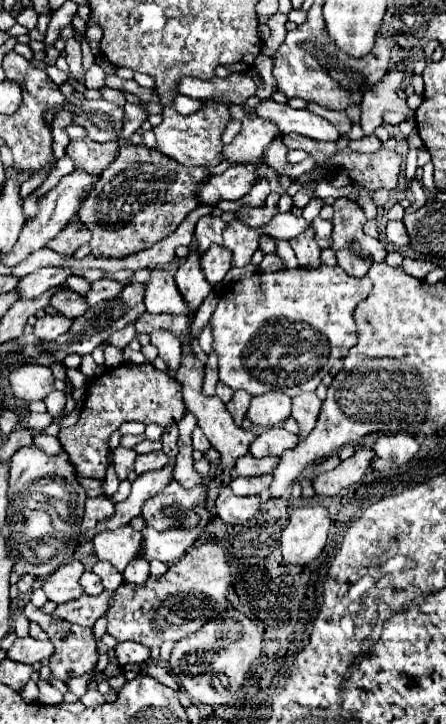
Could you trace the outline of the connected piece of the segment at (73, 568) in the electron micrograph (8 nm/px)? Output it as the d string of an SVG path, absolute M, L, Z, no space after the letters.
M70 561L58 567L42 585L46 597L56 603L66 603L78 599L84 591L80 587L80 577L84 573L84 565L80 561Z

